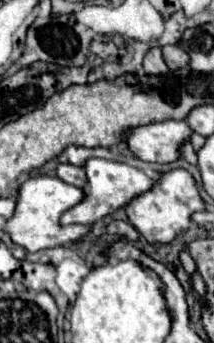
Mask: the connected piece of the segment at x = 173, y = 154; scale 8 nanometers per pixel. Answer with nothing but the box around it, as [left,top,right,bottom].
[125,121,191,163]

